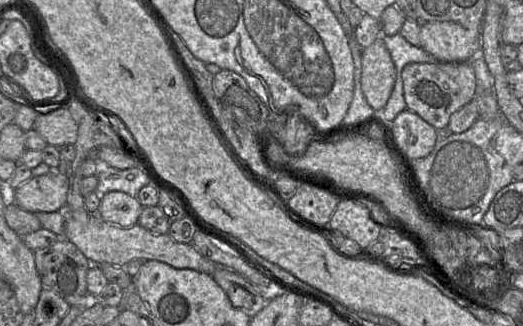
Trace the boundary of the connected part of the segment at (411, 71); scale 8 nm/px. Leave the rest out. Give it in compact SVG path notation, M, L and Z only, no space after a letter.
M469 62L408 63L403 68L402 80L406 109L419 115L435 129L447 127L450 116L473 100L477 87L475 72Z

